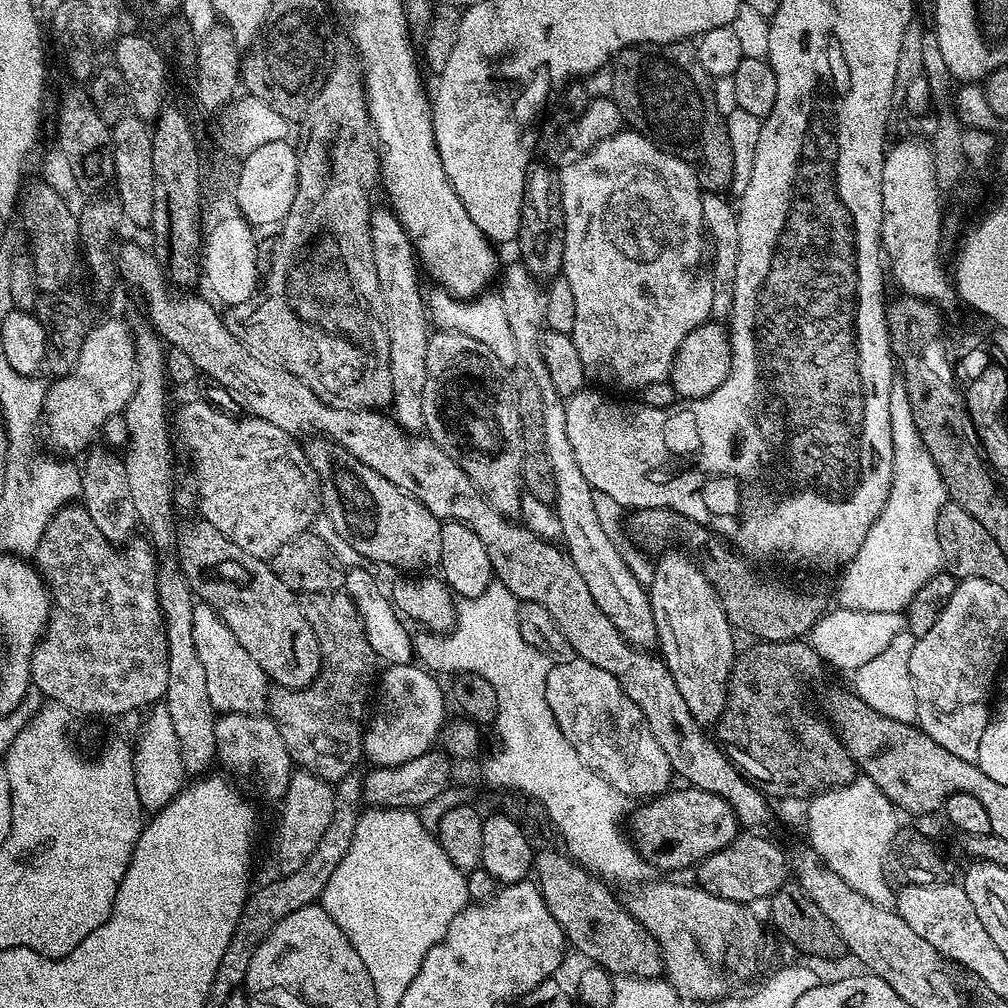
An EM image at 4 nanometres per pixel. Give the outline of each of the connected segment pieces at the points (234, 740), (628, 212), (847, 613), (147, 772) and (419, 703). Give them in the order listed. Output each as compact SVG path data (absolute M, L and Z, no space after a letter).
M225 712L217 715L216 750L219 763L224 763L229 773L257 776L264 783L264 792L270 799L283 801L294 765L292 755L286 750L286 742L282 742L282 734L278 734L278 726L272 721L271 715L258 712Z
M621 130L612 137L601 140L588 151L575 157L573 164L559 169L562 210L564 211L564 266L562 274L570 282L574 294L574 307L578 313L574 318L574 330L571 338L578 346L578 358L582 358L584 375L589 381L597 380L605 389L637 388L643 390L659 380L668 380L672 363L682 338L690 330L705 323L712 314L712 281L706 271L706 229L702 218L702 189L692 168L671 152L664 151L658 144L653 144L647 136L631 130Z
M833 607L833 612L825 611L812 626L810 643L818 655L824 659L825 665L845 668L848 674L866 666L870 658L882 654L898 634L906 630L904 612L867 612L866 610L850 610L849 608Z
M161 702L147 709L148 717L140 728L140 737L134 740L134 780L138 786L140 805L145 813L155 814L169 804L185 787L186 773L182 766L182 754L178 746L178 734L174 734L174 722L170 722L170 710Z
M409 663L409 664L395 664L395 665L389 665L386 669L386 672L380 682L378 682L378 688L380 684L380 690L378 692L378 696L374 698L374 704L376 700L376 706L372 712L370 712L370 717L368 720L368 725L366 728L366 731L364 733L364 756L369 759L370 763L373 765L376 765L377 767L388 767L390 765L401 765L402 762L410 761L411 758L420 757L422 754L431 751L431 748L435 745L433 744L440 732L443 731L443 728L446 724L446 719L444 720L446 716L446 702L448 703L446 692L444 689L444 692L441 688L441 686L438 684L437 680L439 680L433 673L429 672L427 669L424 669L423 667L420 667L419 665Z

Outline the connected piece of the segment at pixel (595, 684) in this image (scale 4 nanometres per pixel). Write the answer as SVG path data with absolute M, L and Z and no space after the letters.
M579 658L553 663L546 680L546 702L585 764L623 796L655 798L671 785L668 783L674 780L674 773L666 750L650 734L642 710L630 702L622 686L606 670Z

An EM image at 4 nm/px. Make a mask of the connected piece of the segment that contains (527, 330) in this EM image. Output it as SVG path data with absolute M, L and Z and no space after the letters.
M513 262L505 272L503 269L499 284L498 295L503 313L506 314L507 325L514 334L519 363L528 367L527 375L538 386L538 390L542 390L544 450L548 455L548 464L552 467L552 477L556 480L554 507L558 522L562 522L563 547L574 566L578 566L578 574L582 574L590 594L594 594L598 610L602 610L602 614L606 614L606 618L614 622L617 630L631 644L645 650L651 649L657 643L657 637L649 589L640 584L638 578L634 578L630 566L624 561L623 551L619 547L616 549L617 541L610 534L606 534L606 530L602 530L602 522L598 522L598 513L594 510L594 490L590 482L586 482L586 474L582 474L582 466L578 466L578 458L574 458L574 446L570 446L570 437L566 434L565 401L554 390L554 382L550 380L550 374L544 365L540 337L546 331L545 285L519 262Z

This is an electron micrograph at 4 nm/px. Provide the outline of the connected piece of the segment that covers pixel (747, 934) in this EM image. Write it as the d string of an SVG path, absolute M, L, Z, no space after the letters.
M672 878L656 879L641 883L635 889L637 892L629 900L627 898L626 907L629 914L654 936L660 947L663 975L682 1001L709 1002L727 997L739 980L748 980L755 974L760 951L764 948L763 942L759 940L760 924L751 912L753 909L733 900L718 898L699 886L691 888L688 884L675 884Z

